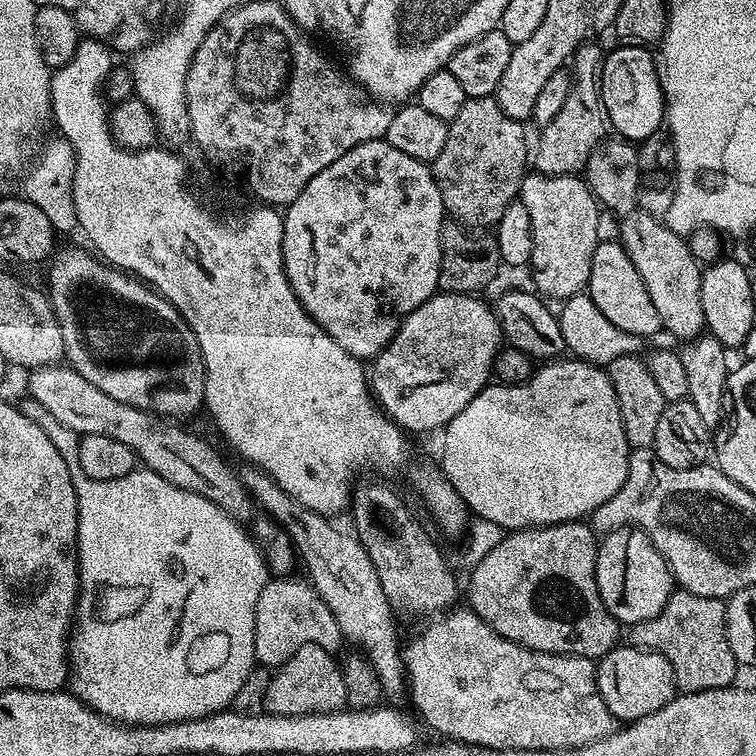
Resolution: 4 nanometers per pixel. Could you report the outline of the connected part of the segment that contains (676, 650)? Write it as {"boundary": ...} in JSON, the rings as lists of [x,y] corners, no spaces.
{"boundary":[[[676,590],[654,618],[631,625],[627,643],[633,648],[662,654],[674,670],[681,693],[727,688],[733,683],[737,666],[728,641],[727,617],[724,600]]]}

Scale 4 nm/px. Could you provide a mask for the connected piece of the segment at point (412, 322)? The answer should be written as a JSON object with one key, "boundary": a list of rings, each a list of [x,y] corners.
{"boundary":[[[440,292],[431,296],[418,310],[400,321],[400,329],[370,364],[370,387],[384,415],[405,433],[432,432],[443,429],[493,379],[492,367],[502,347],[500,324],[496,313],[476,294]]]}

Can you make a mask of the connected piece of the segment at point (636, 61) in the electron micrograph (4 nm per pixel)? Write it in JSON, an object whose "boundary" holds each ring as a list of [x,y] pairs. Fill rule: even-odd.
{"boundary":[[[624,44],[622,48],[611,50],[605,55],[602,74],[600,75],[600,96],[603,98],[604,111],[609,125],[621,139],[638,144],[638,141],[650,137],[665,121],[664,91],[661,90],[657,61],[645,45]]]}

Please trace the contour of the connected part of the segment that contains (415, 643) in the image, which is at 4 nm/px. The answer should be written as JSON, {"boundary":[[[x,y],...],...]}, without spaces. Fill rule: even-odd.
{"boundary":[[[456,606],[435,618],[429,619],[428,625],[413,638],[412,641],[403,645],[404,671],[406,673],[406,692],[412,695],[412,704],[416,707],[415,715],[421,721],[425,720],[436,732],[441,732],[441,737],[447,738],[452,742],[471,744],[478,748],[517,748],[518,750],[566,750],[567,748],[577,748],[586,746],[590,742],[598,742],[598,738],[606,738],[611,732],[616,731],[618,721],[615,716],[610,714],[606,702],[602,702],[600,691],[596,685],[596,660],[587,660],[585,656],[556,656],[553,652],[535,652],[521,644],[510,642],[502,638],[478,614],[474,614],[472,609],[467,606]]]}

